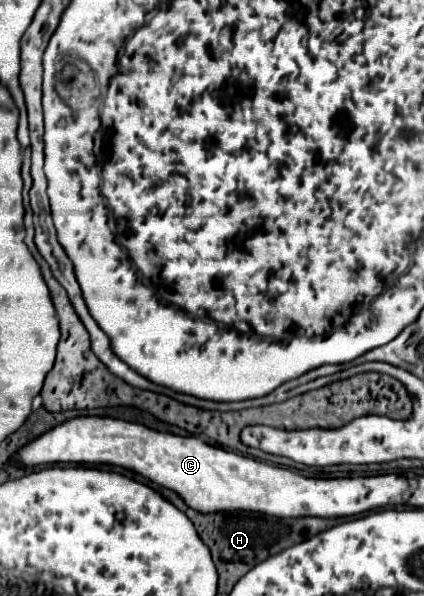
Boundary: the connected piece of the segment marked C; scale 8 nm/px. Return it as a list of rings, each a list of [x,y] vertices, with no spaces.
[[[82,416],[72,418],[50,432],[42,434],[28,446],[24,446],[16,454],[16,462],[24,462],[26,466],[50,464],[50,462],[76,462],[76,464],[114,464],[142,474],[144,478],[170,488],[182,496],[182,500],[198,512],[224,512],[224,510],[254,510],[278,518],[298,518],[298,516],[354,516],[374,508],[384,508],[386,504],[402,504],[402,494],[408,488],[408,480],[398,474],[382,474],[382,476],[358,476],[358,478],[304,478],[288,468],[268,466],[264,462],[256,462],[252,458],[244,458],[240,454],[210,446],[196,436],[174,436],[166,432],[150,430],[142,424],[132,424],[116,418],[100,418],[100,416]]]

